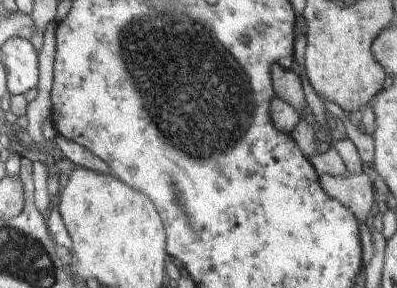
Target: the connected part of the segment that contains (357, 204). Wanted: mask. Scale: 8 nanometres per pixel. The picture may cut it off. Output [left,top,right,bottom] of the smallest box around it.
[318,171,374,221]

